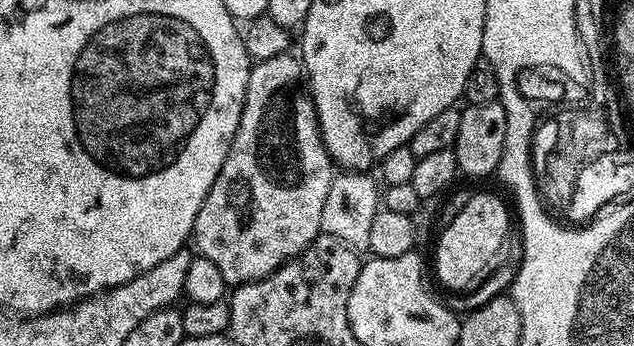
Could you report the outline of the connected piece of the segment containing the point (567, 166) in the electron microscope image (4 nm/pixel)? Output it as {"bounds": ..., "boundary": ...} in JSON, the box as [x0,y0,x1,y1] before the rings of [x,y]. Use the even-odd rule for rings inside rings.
{"bounds":[531,106,613,222],"boundary":[[[560,106],[556,115],[540,122],[535,128],[531,152],[535,154],[535,163],[539,167],[539,183],[543,183],[543,191],[547,191],[547,199],[552,199],[556,207],[560,207],[560,218],[568,222],[573,213],[579,193],[573,191],[575,171],[595,155],[601,155],[605,149],[613,145],[613,132],[608,114],[599,107]]]}

